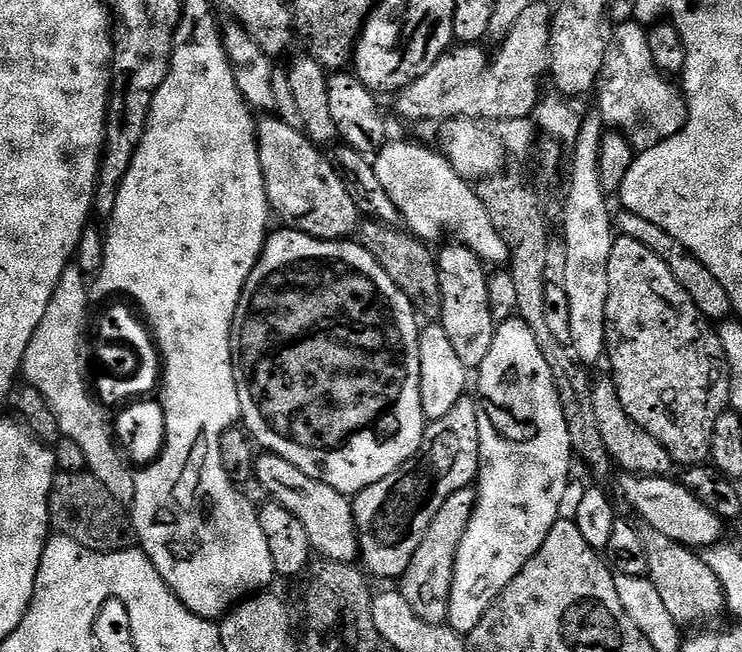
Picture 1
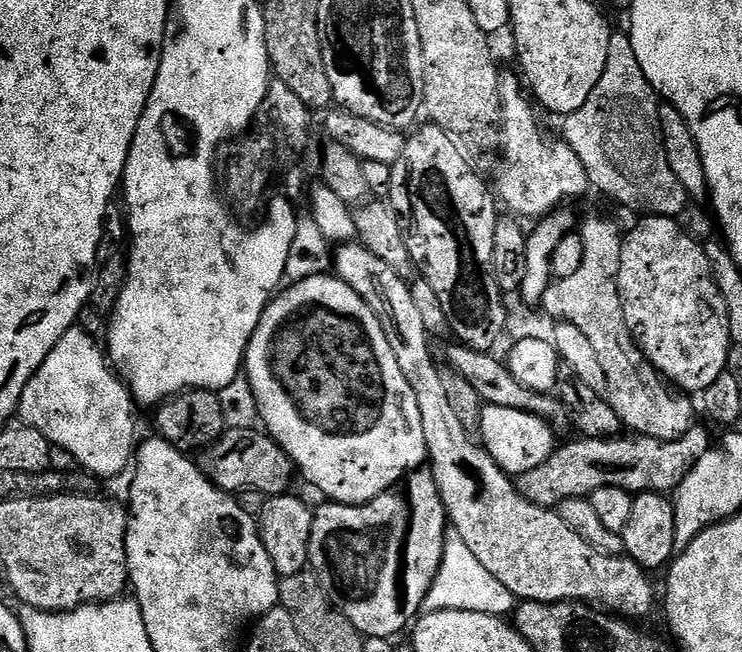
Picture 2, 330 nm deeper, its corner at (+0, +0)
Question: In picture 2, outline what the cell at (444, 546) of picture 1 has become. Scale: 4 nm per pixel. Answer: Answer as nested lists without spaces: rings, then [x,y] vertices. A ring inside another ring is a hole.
[[[692,427],[680,440],[655,440],[635,434],[621,434],[599,440],[575,438],[569,444],[561,443],[550,454],[550,458],[542,462],[542,466],[526,470],[526,474],[518,477],[518,487],[530,502],[553,510],[559,509],[560,504],[570,498],[587,498],[594,490],[602,490],[602,486],[618,486],[633,494],[672,494],[684,481],[686,474],[690,474],[698,458],[702,458],[702,454],[709,450],[709,429],[704,428]]]

